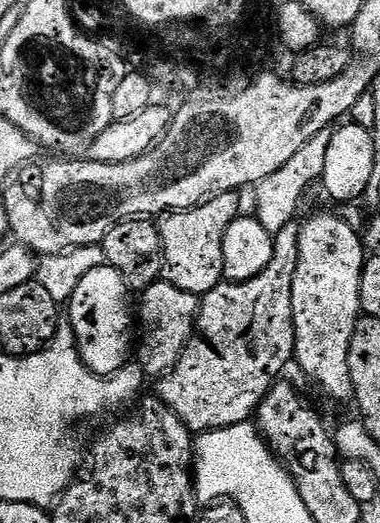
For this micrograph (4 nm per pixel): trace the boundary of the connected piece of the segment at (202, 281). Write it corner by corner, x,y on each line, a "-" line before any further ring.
239,191
215,194
191,210
167,212
157,219
156,225
162,237
162,272
165,281
184,292
199,296
207,294
223,281
224,232
243,211
242,196

